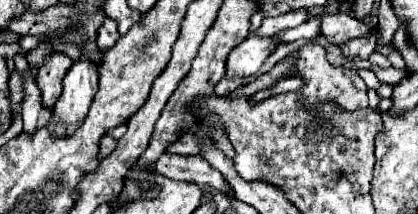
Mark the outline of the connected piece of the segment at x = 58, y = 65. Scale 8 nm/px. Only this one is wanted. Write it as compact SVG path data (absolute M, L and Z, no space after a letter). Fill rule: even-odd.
M52 54L38 70L38 86L42 90L44 108L52 108L62 94L62 78L74 64L66 54Z

